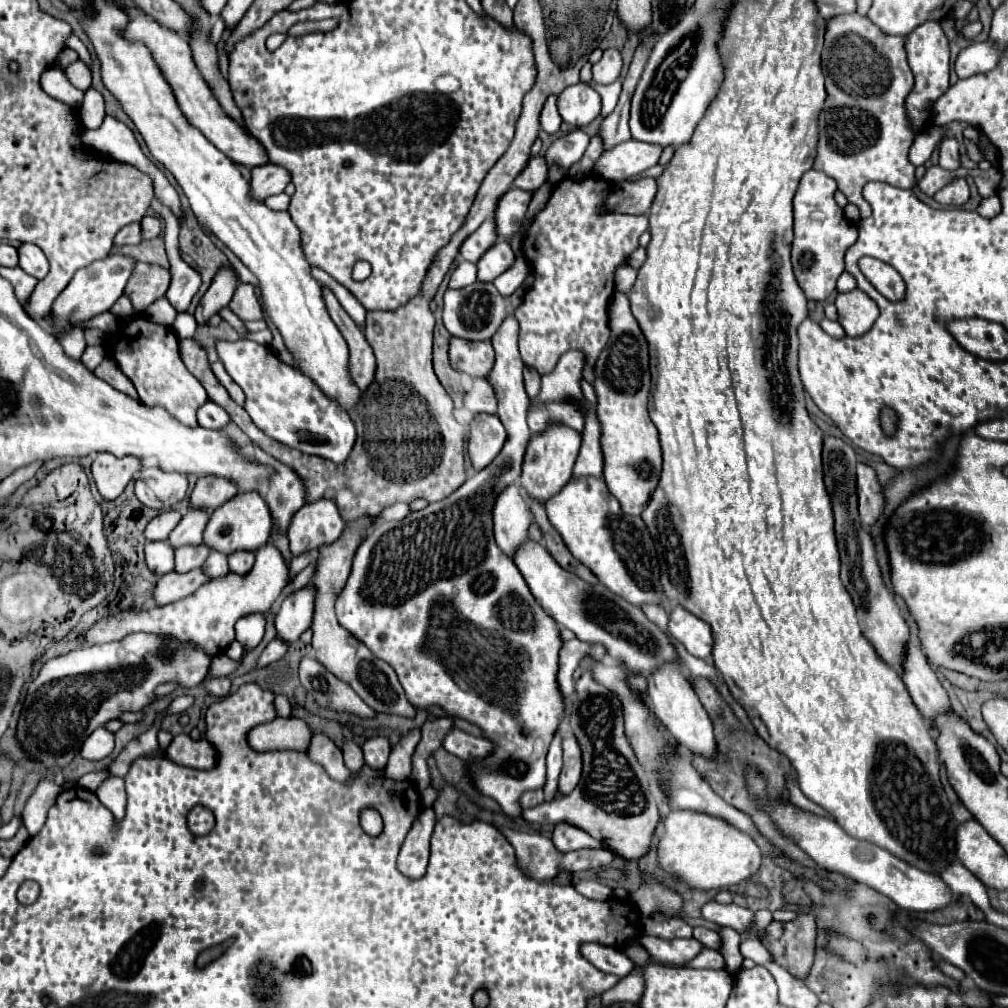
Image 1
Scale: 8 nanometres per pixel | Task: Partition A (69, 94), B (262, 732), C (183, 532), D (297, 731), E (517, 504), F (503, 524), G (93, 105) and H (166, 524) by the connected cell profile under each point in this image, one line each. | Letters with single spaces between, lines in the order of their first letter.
A
B D
C
E F
G
H

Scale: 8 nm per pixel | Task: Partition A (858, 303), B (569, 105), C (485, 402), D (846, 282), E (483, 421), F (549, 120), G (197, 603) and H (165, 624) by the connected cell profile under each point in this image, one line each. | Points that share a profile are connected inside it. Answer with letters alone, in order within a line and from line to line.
A
B
C
D
E
F
G H

